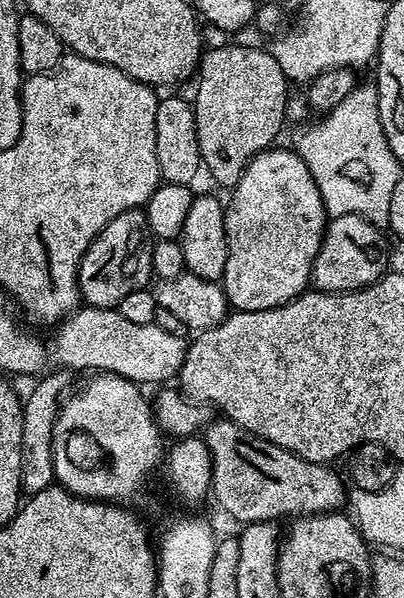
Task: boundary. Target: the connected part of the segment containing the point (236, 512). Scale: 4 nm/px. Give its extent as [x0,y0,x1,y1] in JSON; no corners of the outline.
[203,418,346,525]

